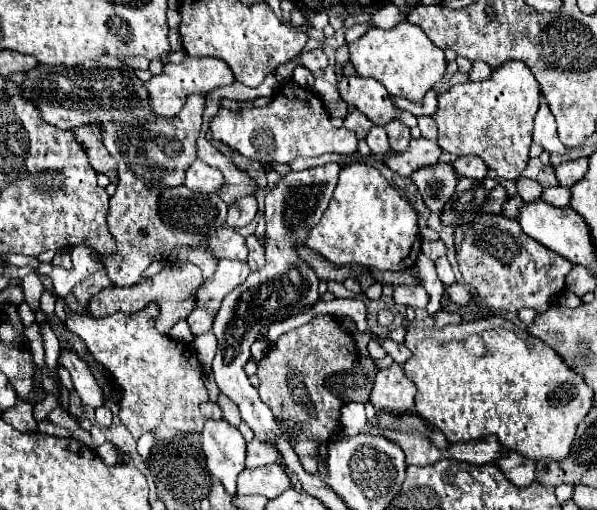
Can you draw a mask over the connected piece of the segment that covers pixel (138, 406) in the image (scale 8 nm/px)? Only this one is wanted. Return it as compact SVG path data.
M151 303L135 315L111 315L95 319L77 311L67 313L67 329L77 333L89 353L115 377L121 387L119 417L139 439L145 431L155 431L157 441L171 439L177 433L201 433L205 423L199 403L207 401L203 369L191 347L157 331L159 305Z

